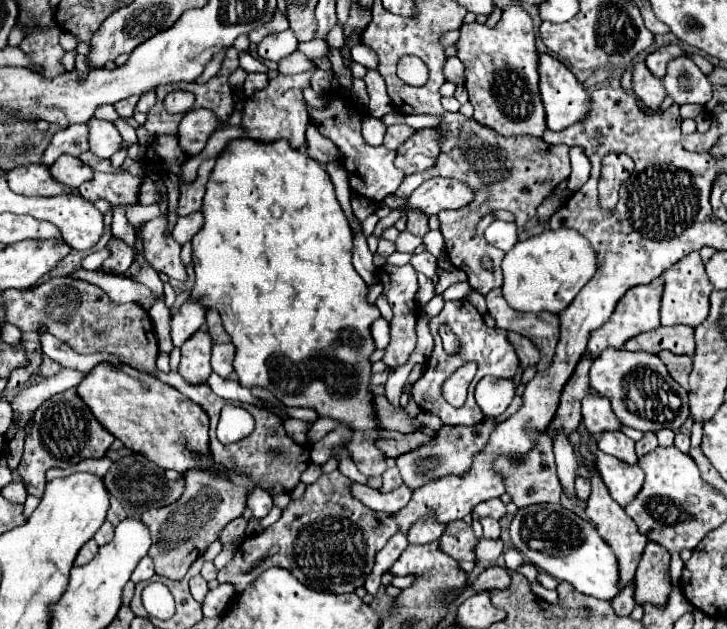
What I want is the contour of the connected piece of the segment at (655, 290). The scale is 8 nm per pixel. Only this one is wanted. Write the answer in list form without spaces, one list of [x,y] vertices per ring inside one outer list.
[[[653,279],[647,285],[639,285],[639,287],[633,287],[631,291],[627,291],[627,295],[623,295],[623,299],[617,303],[611,319],[603,327],[599,327],[591,333],[591,339],[587,343],[587,351],[591,351],[591,355],[597,357],[605,347],[621,349],[627,339],[631,339],[643,331],[651,331],[651,329],[659,327],[661,293],[663,293],[663,287],[659,287],[659,279]]]

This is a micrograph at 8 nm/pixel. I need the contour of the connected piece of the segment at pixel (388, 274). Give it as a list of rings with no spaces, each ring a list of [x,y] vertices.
[[[383,265],[379,271],[379,281],[383,285],[383,295],[387,297],[389,305],[393,311],[393,318],[390,323],[390,341],[383,355],[383,363],[391,369],[403,365],[411,351],[415,349],[417,343],[416,321],[417,321],[417,301],[415,296],[417,293],[417,271],[411,265],[403,265],[403,267],[393,267],[393,265]]]

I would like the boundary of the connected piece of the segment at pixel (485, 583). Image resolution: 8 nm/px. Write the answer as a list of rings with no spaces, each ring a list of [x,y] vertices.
[[[493,565],[479,573],[479,577],[473,583],[467,583],[467,587],[473,587],[475,591],[489,591],[489,589],[507,589],[511,585],[511,575],[507,569]]]

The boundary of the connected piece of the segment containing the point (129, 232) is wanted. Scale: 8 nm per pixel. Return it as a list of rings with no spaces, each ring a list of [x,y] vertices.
[[[114,207],[111,232],[114,236],[122,239],[132,247],[135,258],[137,252],[135,248],[135,242],[136,242],[136,238],[134,235],[135,232],[134,228],[128,227],[128,225],[129,223],[127,221],[124,209],[121,207]]]

